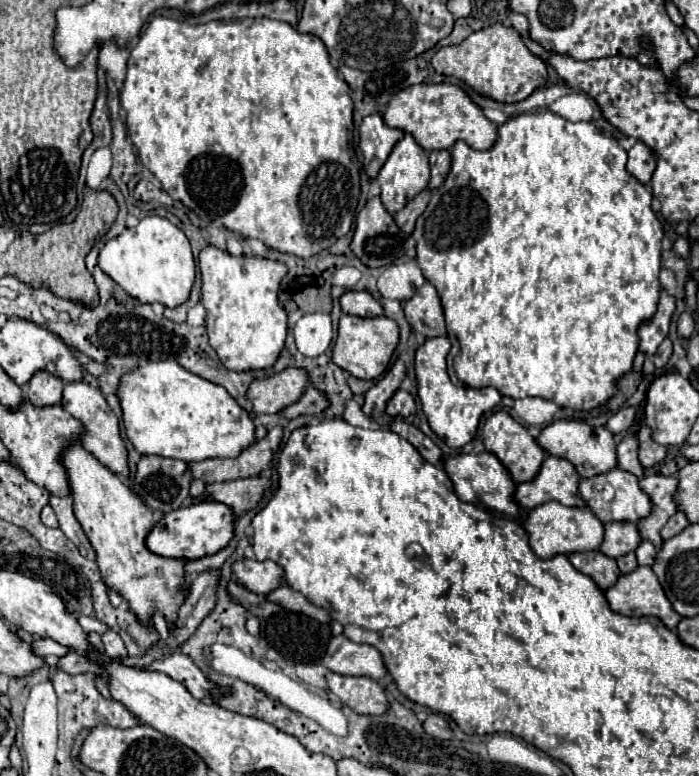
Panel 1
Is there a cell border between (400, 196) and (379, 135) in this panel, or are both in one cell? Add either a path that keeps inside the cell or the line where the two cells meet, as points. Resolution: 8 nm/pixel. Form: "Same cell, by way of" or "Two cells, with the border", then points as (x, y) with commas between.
Two cells, with the border (376, 180), (381, 167), (389, 158), (393, 147), (405, 136), (405, 133)

